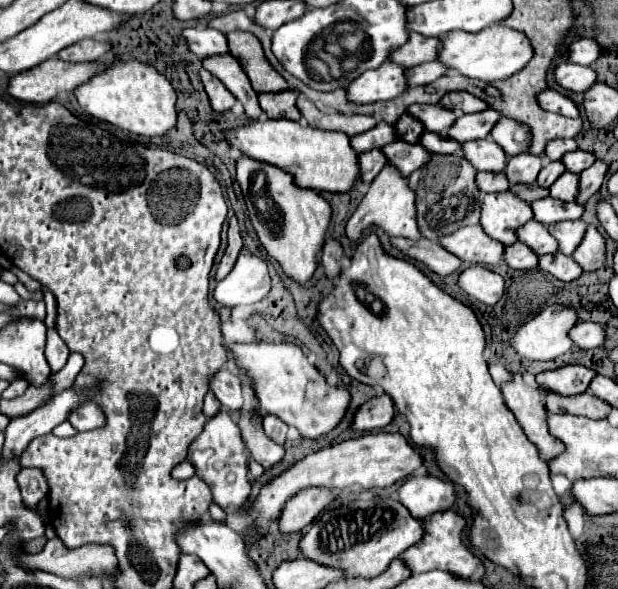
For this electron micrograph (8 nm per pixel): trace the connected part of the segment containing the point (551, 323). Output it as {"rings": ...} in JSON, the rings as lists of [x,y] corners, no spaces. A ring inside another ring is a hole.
{"rings":[[[548,306],[518,328],[510,338],[510,346],[526,360],[554,360],[572,346],[568,330],[574,324],[578,324],[578,318],[572,308]]]}

